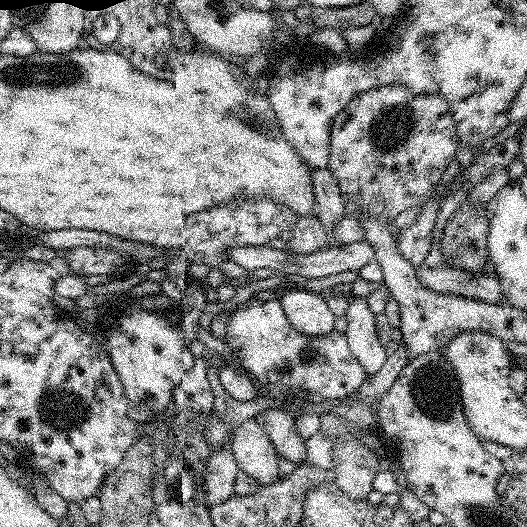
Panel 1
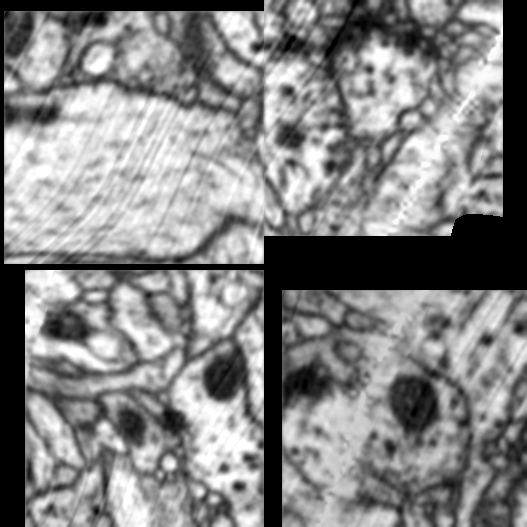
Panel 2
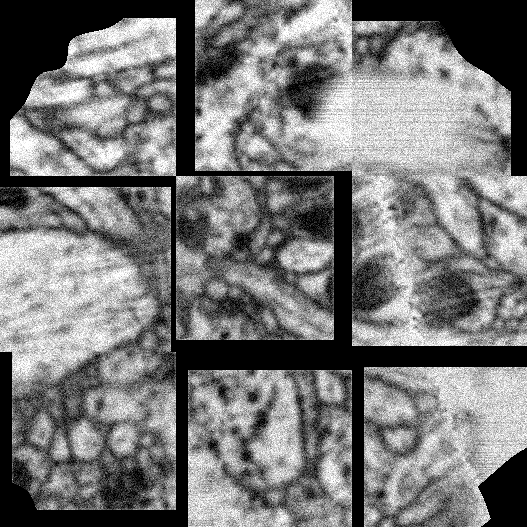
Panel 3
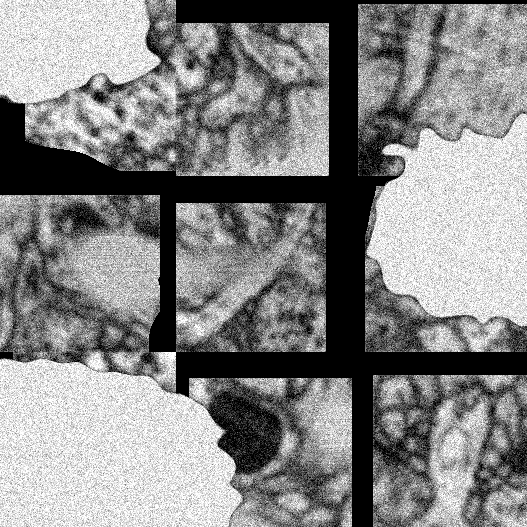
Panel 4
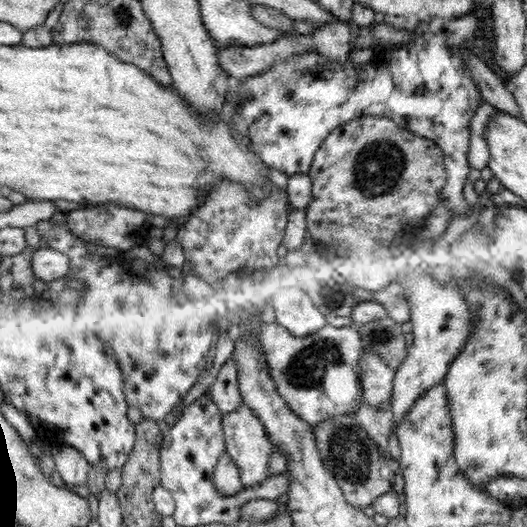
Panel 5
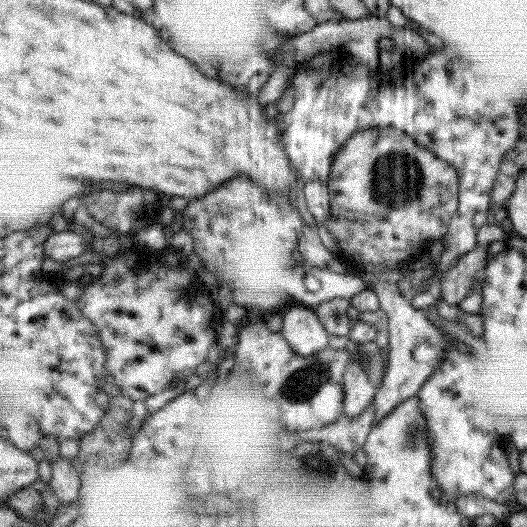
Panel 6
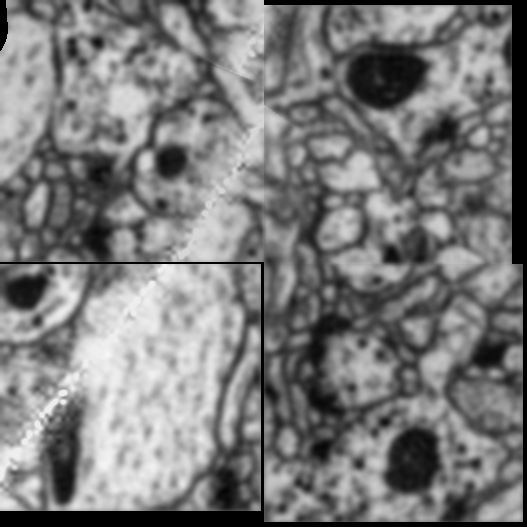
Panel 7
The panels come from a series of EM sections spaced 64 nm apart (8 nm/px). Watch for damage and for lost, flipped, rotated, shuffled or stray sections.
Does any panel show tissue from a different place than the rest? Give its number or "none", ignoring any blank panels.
none

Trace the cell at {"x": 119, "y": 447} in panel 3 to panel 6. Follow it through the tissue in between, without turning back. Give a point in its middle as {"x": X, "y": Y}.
{"x": 62, "y": 247}

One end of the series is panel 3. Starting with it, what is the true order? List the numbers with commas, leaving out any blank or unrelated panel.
3, 5, 6, 2, 1, 7, 4

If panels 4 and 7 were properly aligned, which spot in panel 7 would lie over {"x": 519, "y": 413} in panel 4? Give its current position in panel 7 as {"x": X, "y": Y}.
{"x": 415, "y": 282}

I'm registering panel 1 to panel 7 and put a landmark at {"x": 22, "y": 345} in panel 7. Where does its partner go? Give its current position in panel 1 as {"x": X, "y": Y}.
{"x": 166, "y": 35}

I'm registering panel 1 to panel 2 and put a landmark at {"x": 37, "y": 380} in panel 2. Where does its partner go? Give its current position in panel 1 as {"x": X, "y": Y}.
{"x": 267, "y": 407}

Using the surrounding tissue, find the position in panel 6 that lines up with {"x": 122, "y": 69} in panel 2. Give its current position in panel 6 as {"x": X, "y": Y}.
{"x": 159, "y": 19}

